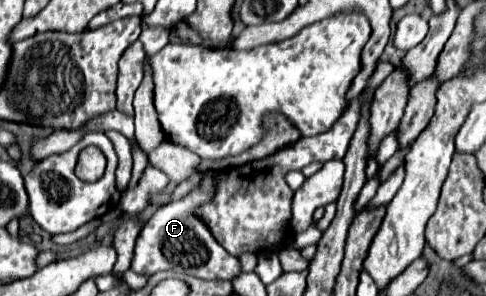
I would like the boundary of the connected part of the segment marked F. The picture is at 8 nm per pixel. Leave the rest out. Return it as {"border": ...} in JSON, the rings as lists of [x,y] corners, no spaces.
{"border":[[[207,170],[201,172],[201,182],[183,198],[161,206],[153,218],[145,224],[141,230],[135,250],[133,250],[133,260],[131,260],[131,270],[137,274],[151,276],[161,270],[173,270],[189,276],[197,276],[203,280],[231,280],[235,278],[241,268],[235,256],[231,256],[211,234],[209,226],[197,216],[197,208],[209,204],[209,200],[215,198],[217,194],[217,170]]]}

